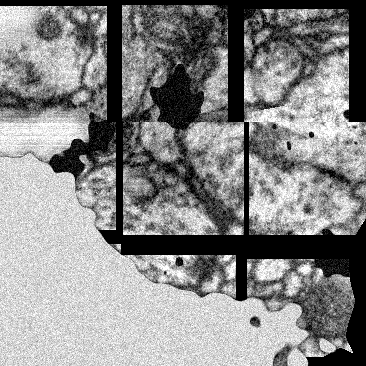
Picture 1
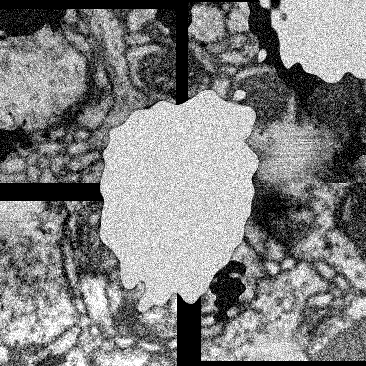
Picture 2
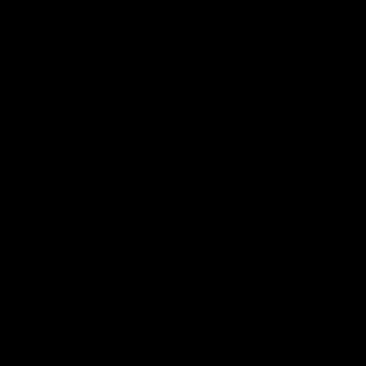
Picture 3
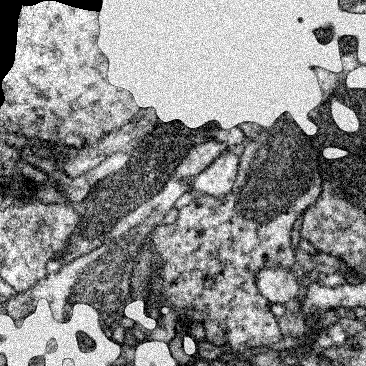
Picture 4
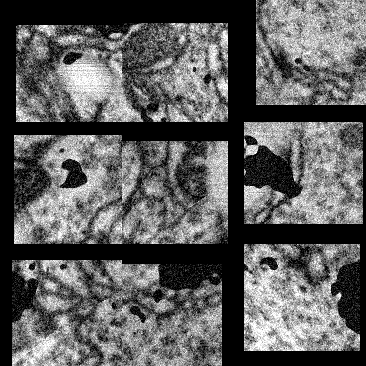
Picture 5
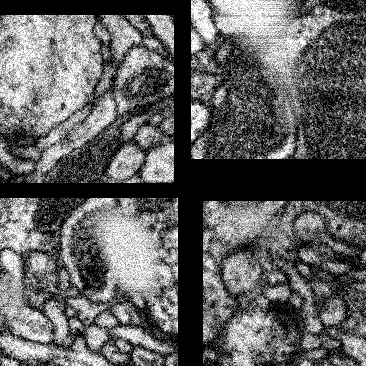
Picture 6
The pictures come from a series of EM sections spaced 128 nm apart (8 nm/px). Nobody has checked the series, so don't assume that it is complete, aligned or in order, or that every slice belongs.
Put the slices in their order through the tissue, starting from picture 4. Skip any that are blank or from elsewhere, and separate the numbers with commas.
4, 6, 2, 5, 1

